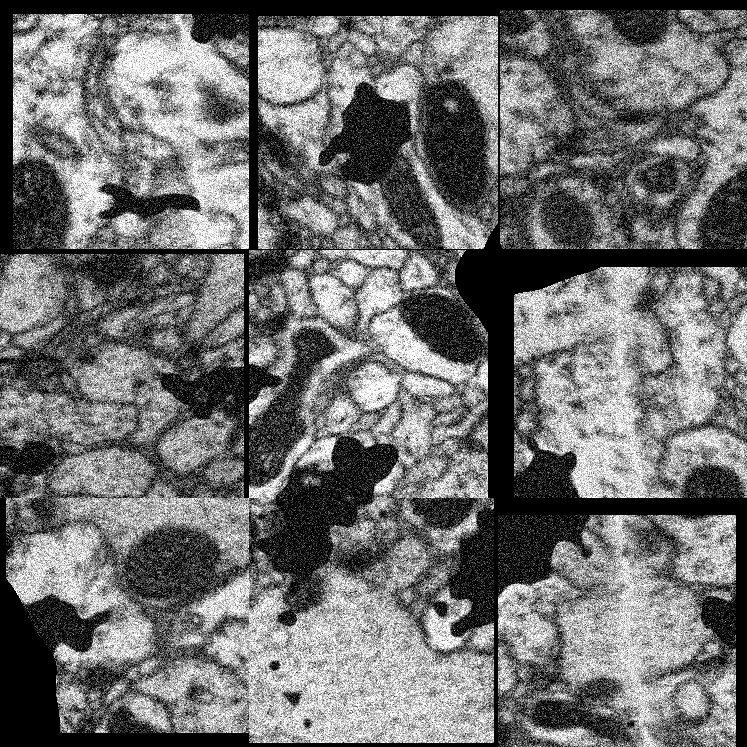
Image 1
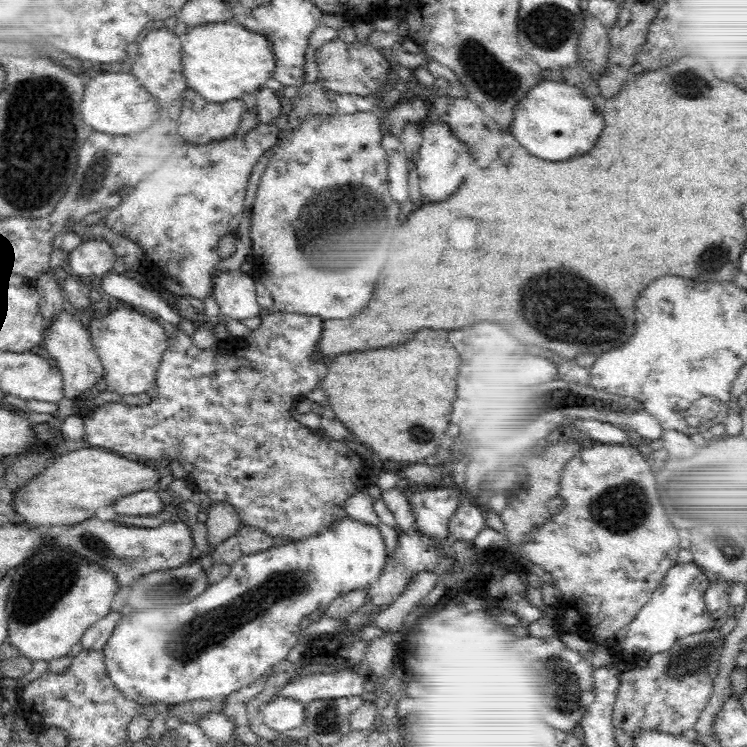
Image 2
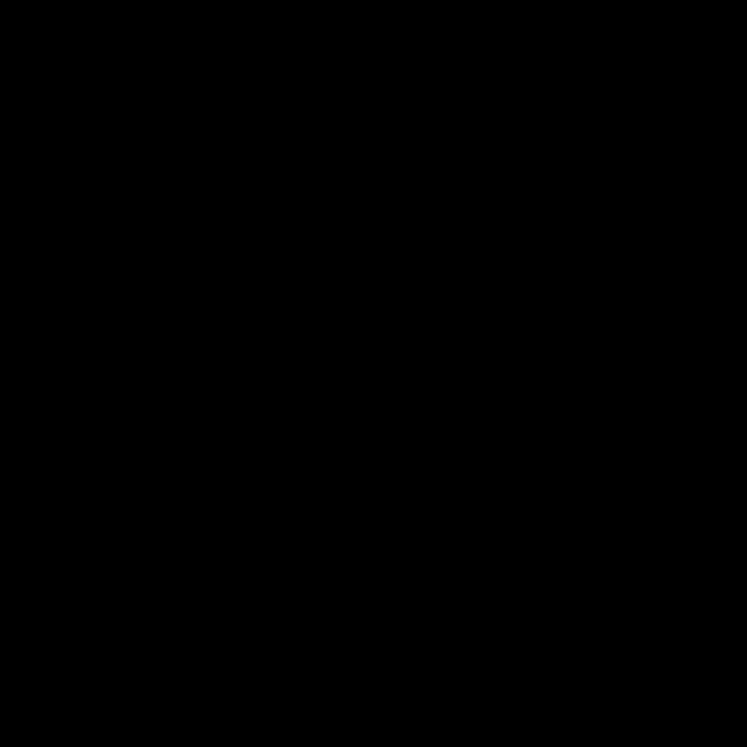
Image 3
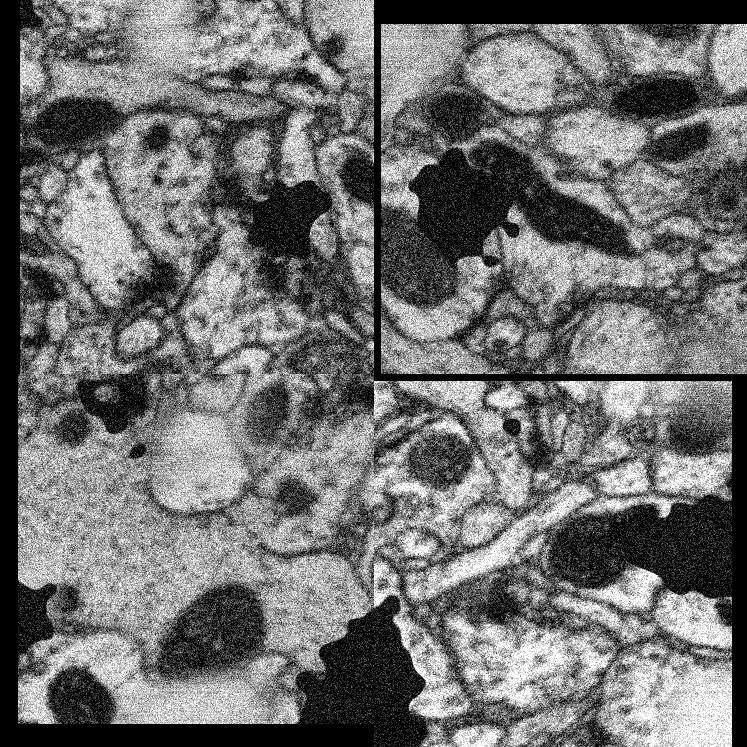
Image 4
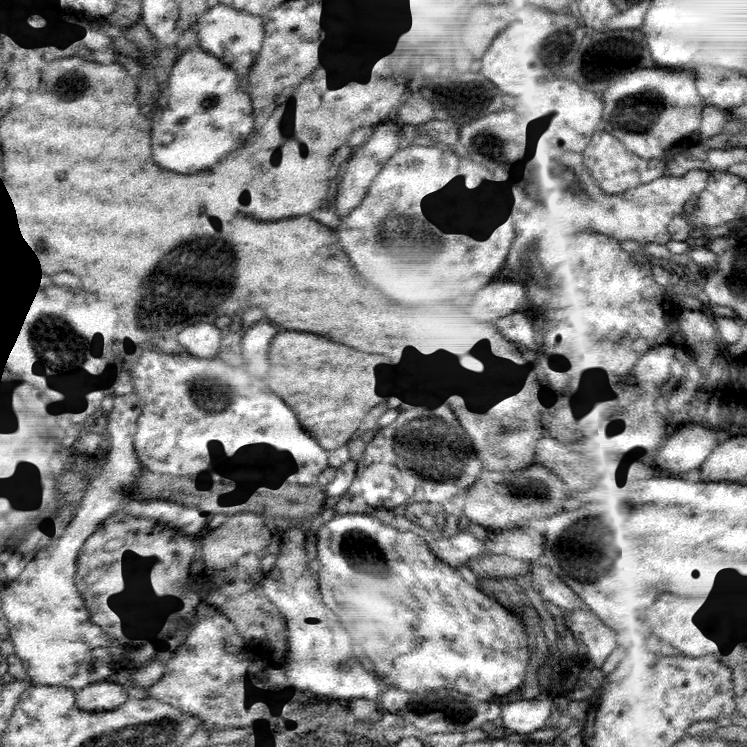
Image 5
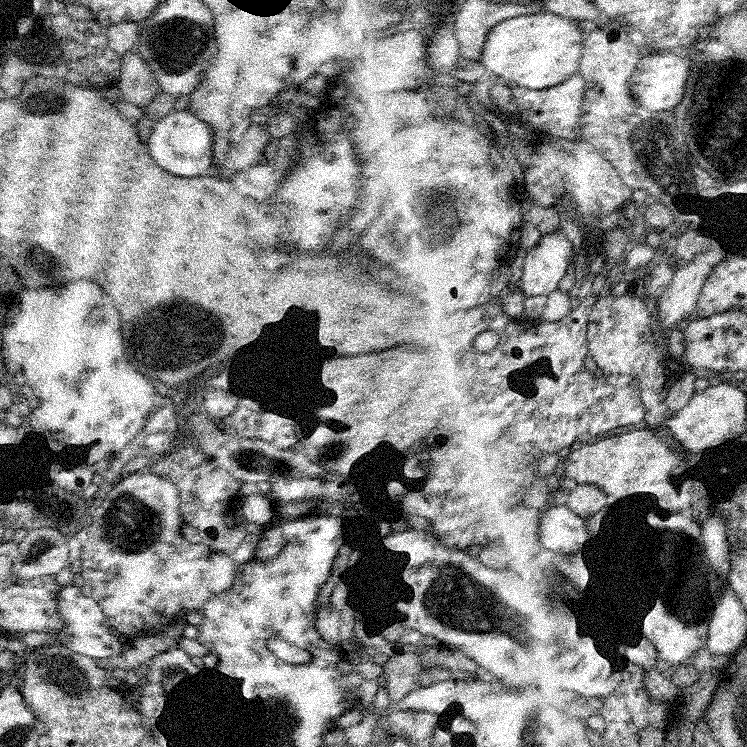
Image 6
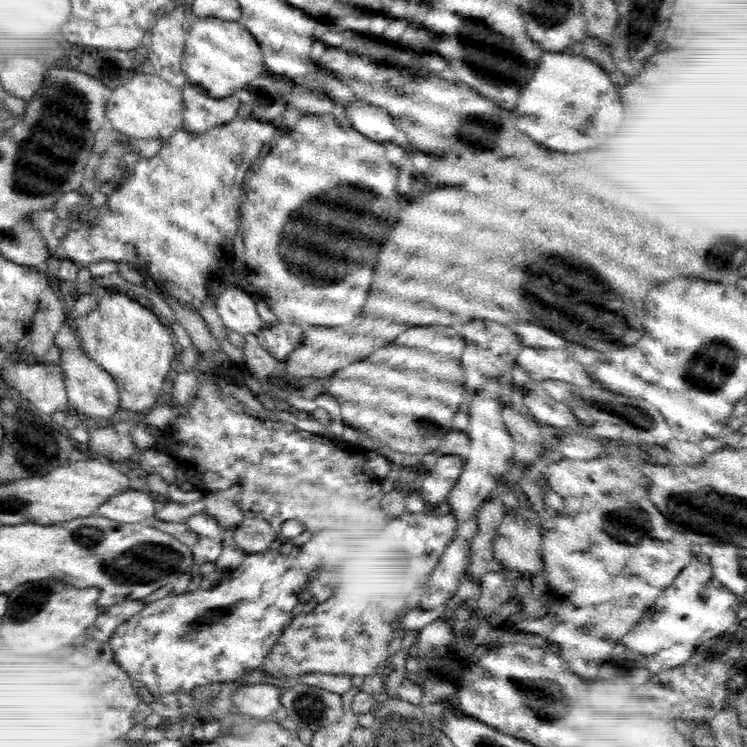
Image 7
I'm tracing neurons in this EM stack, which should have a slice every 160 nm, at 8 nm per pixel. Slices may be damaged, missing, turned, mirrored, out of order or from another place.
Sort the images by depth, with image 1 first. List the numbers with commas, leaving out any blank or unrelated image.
1, 6, 2, 7, 4, 5

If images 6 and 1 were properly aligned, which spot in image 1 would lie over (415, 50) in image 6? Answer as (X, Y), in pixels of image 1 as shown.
(667, 331)

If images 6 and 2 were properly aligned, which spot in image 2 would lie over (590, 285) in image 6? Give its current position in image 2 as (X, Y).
(166, 313)

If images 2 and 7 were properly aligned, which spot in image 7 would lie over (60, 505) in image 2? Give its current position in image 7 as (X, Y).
(58, 519)

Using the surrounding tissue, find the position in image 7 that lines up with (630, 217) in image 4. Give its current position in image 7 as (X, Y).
(123, 190)

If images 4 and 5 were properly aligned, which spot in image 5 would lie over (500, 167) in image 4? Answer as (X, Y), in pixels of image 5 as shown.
(509, 150)

